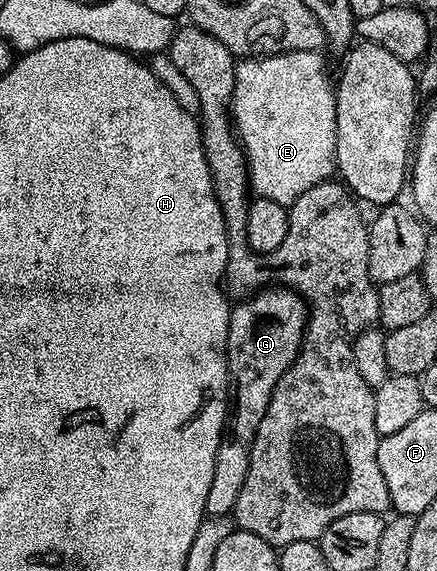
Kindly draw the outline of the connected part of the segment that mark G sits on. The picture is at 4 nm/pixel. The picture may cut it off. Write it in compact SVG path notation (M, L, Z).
M273 285L262 289L248 301L232 308L229 313L229 332L225 356L229 359L229 386L231 388L231 406L227 411L225 433L215 453L215 477L211 477L211 489L207 489L206 516L229 515L235 509L235 501L239 501L239 493L243 490L243 481L247 481L247 469L251 465L251 445L255 441L255 433L259 429L259 421L263 421L263 413L267 413L267 405L271 401L271 393L275 385L287 373L287 369L295 361L301 351L301 343L305 339L305 324L309 322L309 308L304 299L296 291L284 286Z

